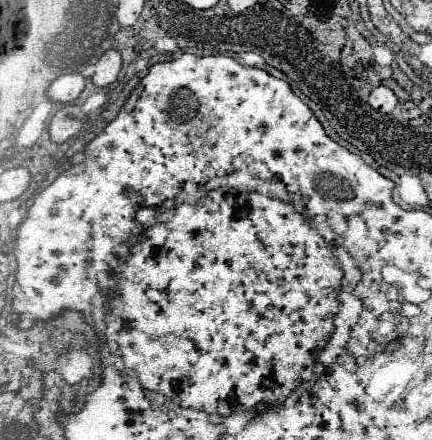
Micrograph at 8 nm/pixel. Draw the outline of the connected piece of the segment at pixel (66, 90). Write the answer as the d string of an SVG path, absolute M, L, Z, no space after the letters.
M66 73L52 81L48 89L48 97L56 103L72 103L84 91L86 79L80 73Z

